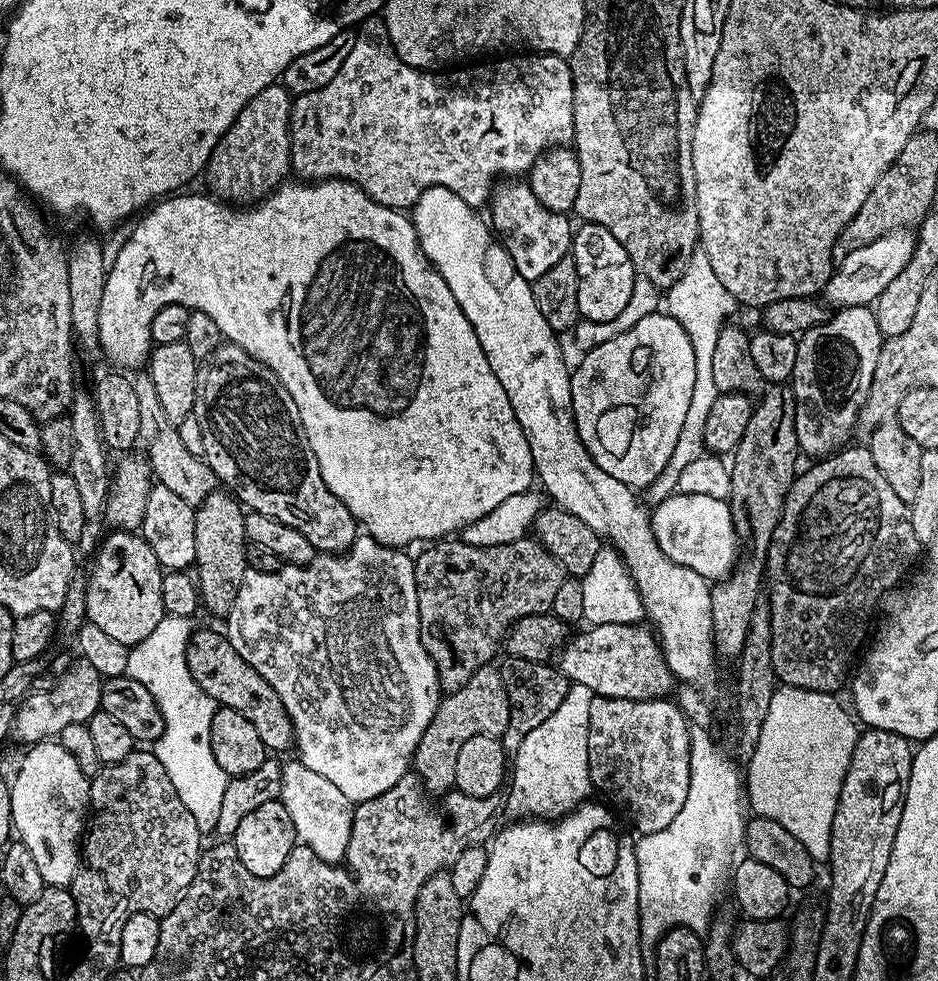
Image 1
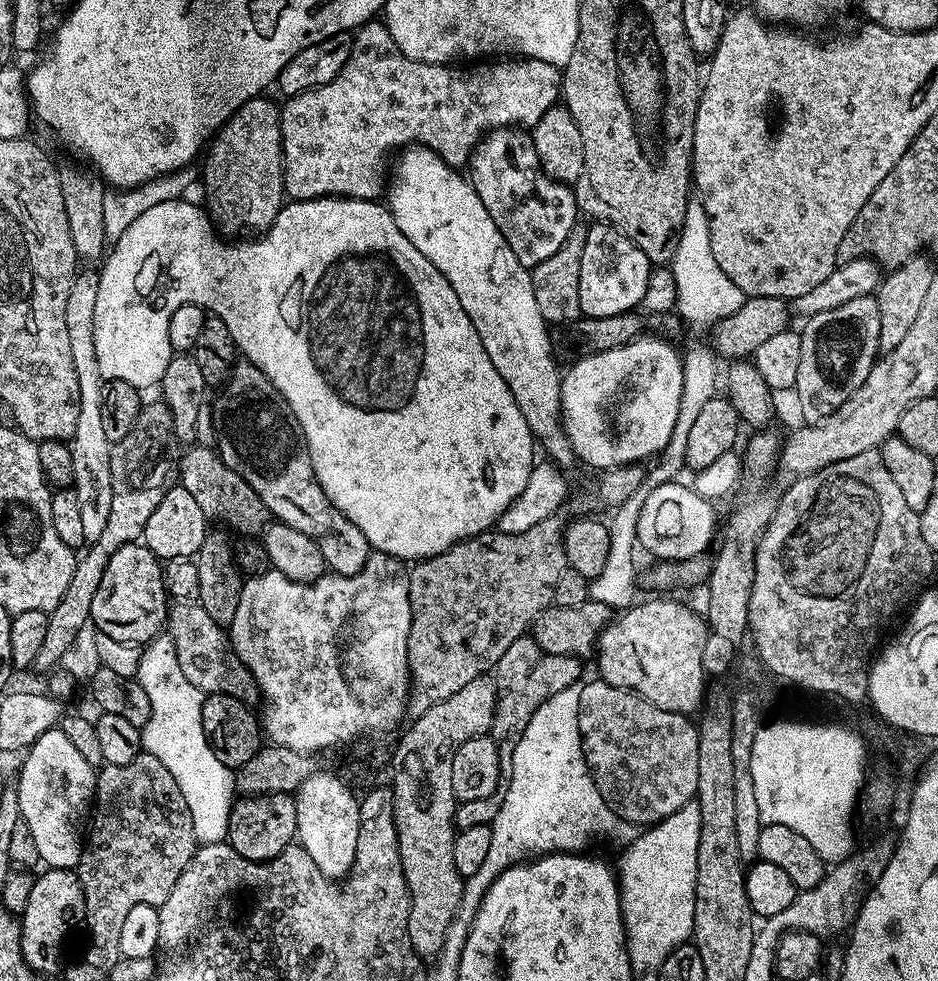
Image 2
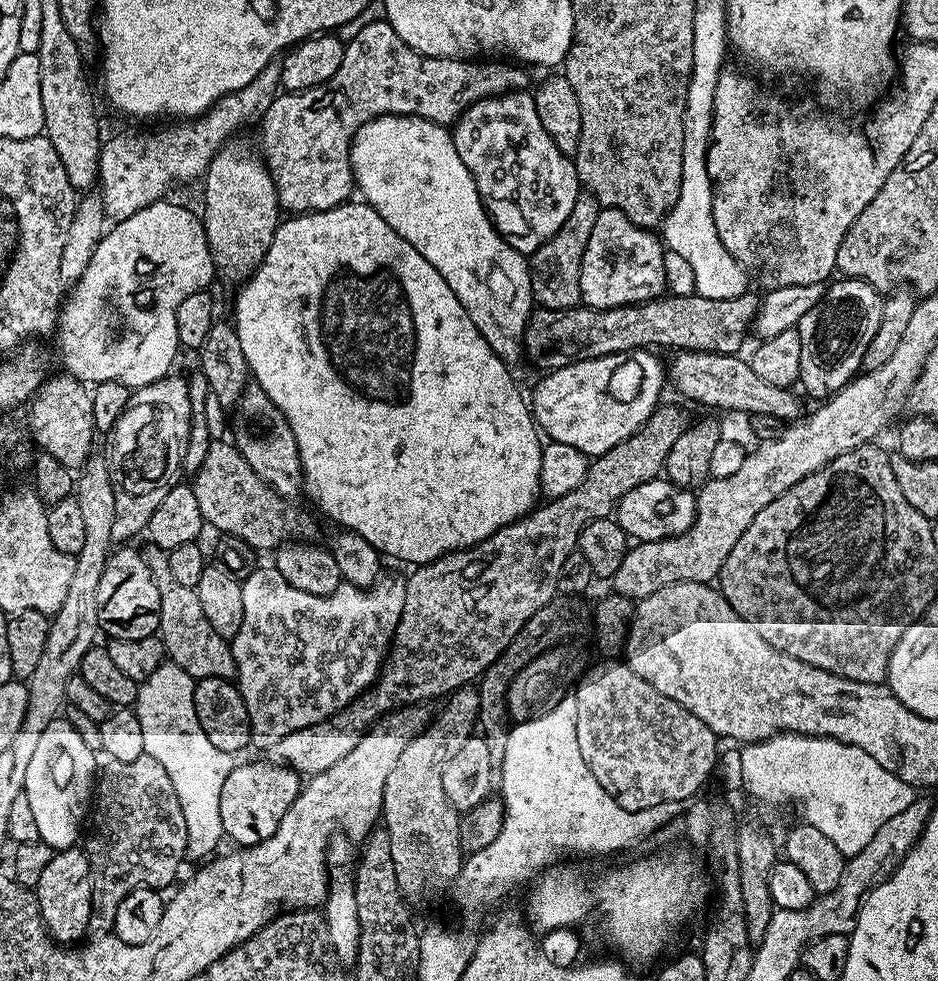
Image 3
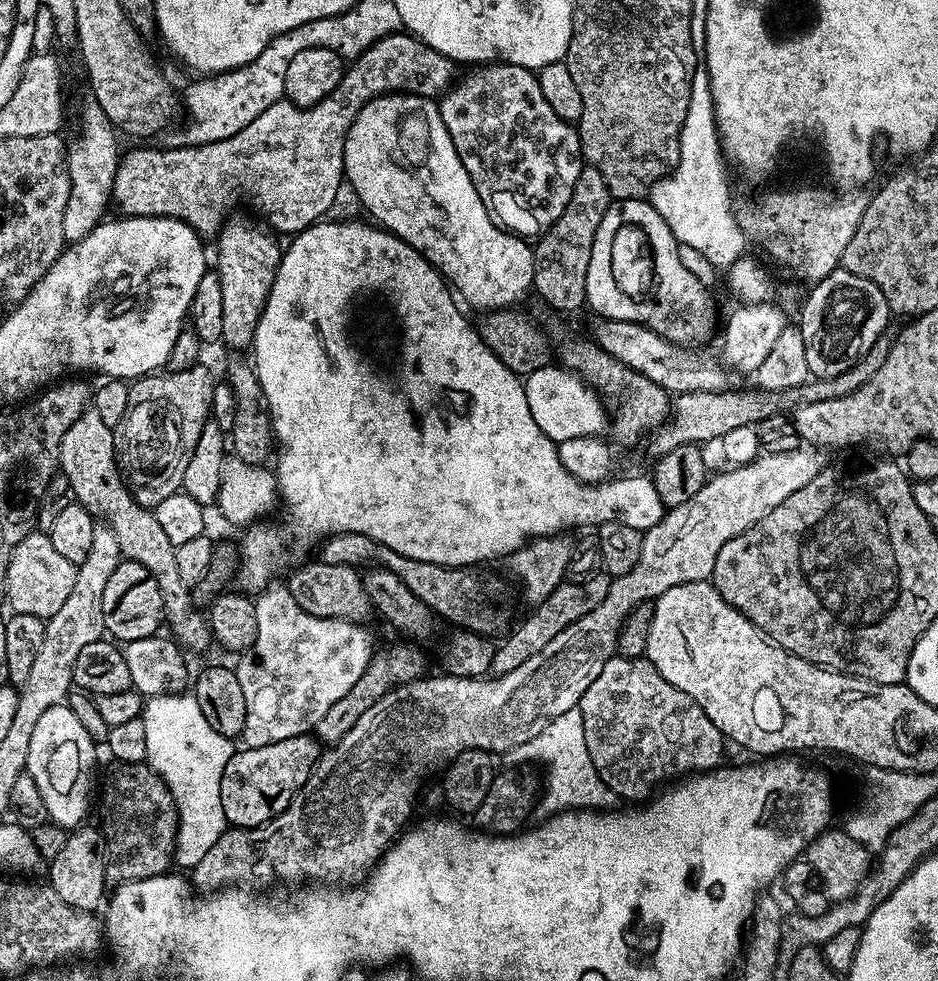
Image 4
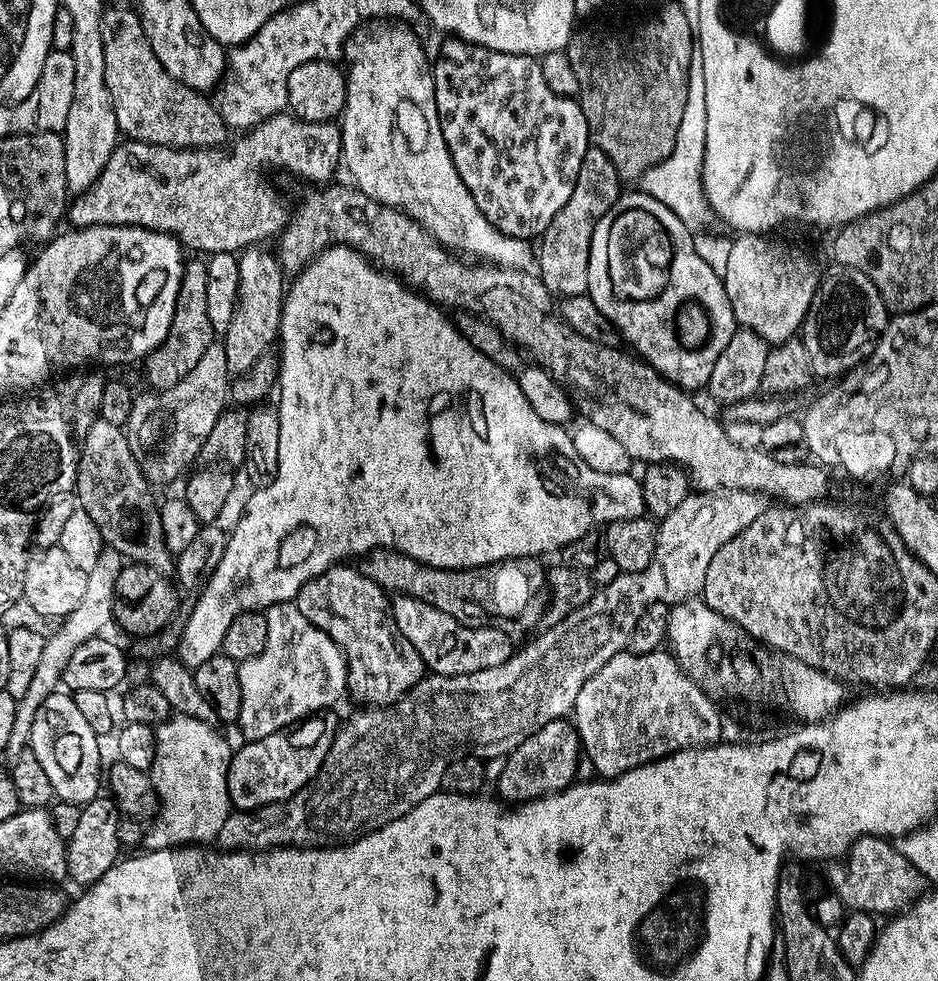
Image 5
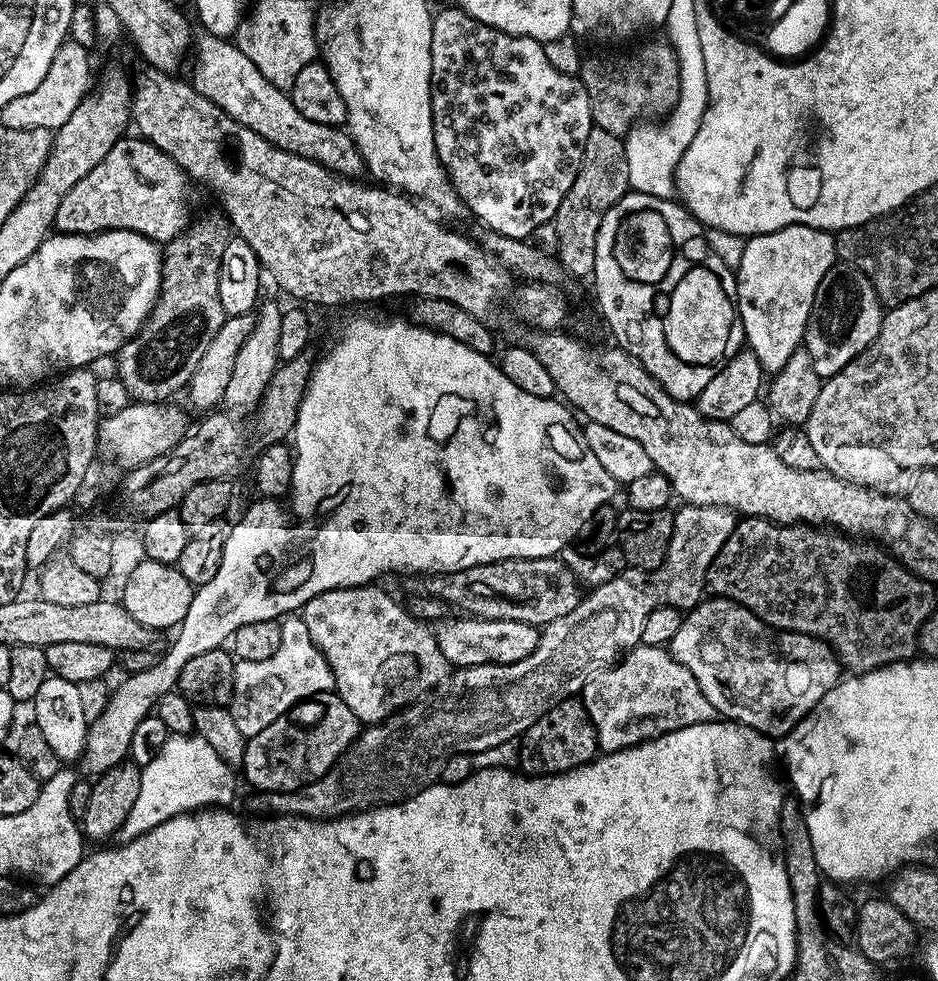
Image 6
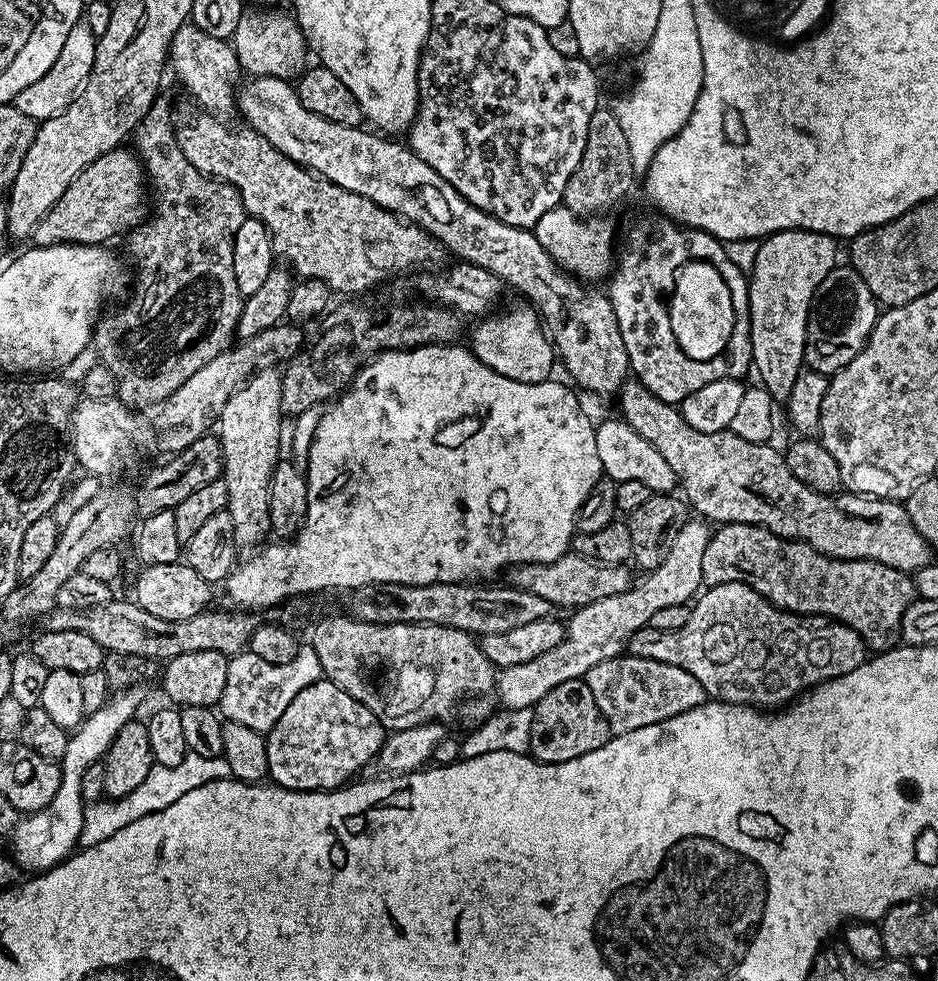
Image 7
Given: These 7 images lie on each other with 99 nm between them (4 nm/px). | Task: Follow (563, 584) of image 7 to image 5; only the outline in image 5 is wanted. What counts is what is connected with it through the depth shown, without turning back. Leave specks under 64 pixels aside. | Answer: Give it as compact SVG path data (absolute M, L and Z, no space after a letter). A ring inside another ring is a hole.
M376 548L359 557L358 567L366 578L370 578L370 582L378 582L380 588L426 602L426 606L434 606L434 610L450 614L450 618L460 624L517 634L539 625L548 608L550 585L546 568L540 563L537 557L519 556L477 568L435 568L392 548Z

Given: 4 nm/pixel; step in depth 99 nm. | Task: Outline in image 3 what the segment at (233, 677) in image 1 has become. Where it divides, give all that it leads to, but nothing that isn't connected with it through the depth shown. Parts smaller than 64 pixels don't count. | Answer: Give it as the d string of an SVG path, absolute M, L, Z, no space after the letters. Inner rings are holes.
M148 546L148 549L143 549L142 555L145 562L150 566L154 586L158 586L158 594L160 595L160 631L158 635L164 641L164 651L167 659L171 663L177 664L182 670L186 670L186 674L190 674L195 681L205 680L206 678L232 680L236 674L236 663L232 657L231 643L224 640L222 634L218 634L214 630L214 626L210 626L209 619L206 618L205 611L202 610L201 603L198 600L196 589L190 586L182 586L182 582L178 582L174 579L174 574L170 574L168 552L165 549Z

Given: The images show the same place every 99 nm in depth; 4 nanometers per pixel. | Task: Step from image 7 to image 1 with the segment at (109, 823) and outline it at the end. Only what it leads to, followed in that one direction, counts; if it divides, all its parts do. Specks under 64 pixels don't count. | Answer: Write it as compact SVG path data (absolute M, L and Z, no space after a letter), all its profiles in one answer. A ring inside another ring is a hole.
M165 615L142 642L131 645L128 649L127 676L134 682L142 682L146 690L158 702L158 710L164 719L164 729L154 741L154 751L158 762L166 766L182 806L194 814L201 833L208 834L215 829L218 809L222 806L222 794L230 777L214 762L214 750L210 750L210 722L218 707L216 701L204 693L202 686L194 682L186 662L188 641L194 631L193 621L187 616Z

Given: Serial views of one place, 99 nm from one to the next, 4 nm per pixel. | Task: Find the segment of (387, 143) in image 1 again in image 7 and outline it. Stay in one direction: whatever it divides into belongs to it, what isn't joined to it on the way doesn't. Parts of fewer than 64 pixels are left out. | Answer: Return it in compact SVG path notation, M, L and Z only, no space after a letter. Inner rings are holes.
M121 146L112 152L102 154L102 158L98 158L94 162L90 162L90 166L86 166L78 174L78 178L74 178L74 182L70 182L70 186L66 186L66 194L62 194L62 198L58 198L58 202L54 202L54 206L46 213L41 220L36 223L30 235L33 245L45 248L51 244L98 244L103 245L108 242L111 236L116 236L119 232L125 233L141 223L146 216L146 208L144 212L144 192L146 193L146 177L141 161L138 159L135 151L129 150L127 147Z

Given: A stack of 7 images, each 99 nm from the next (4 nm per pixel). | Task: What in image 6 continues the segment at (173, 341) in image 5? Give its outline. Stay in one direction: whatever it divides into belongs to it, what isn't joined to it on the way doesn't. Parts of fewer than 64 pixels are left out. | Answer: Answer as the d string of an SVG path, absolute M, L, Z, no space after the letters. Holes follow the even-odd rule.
M221 220L189 223L180 235L163 245L164 265L156 305L138 334L127 340L118 353L119 378L133 401L158 404L167 401L179 384L187 385L192 371L202 362L206 346L210 346L210 338L218 334L226 319L222 298L218 298L218 270L230 228Z

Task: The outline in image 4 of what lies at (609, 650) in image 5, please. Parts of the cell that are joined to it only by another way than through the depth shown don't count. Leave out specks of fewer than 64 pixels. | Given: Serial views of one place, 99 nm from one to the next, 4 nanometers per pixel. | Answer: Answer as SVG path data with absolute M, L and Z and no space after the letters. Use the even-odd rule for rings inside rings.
M793 446L789 452L784 453L765 451L750 464L729 467L727 469L729 472L720 472L717 476L715 473L704 483L702 490L698 490L698 494L694 494L694 498L690 498L690 502L682 502L682 506L667 509L661 520L644 533L642 554L638 558L634 570L630 570L630 574L615 577L608 587L606 598L602 598L602 602L598 606L594 606L594 610L590 614L578 618L578 622L570 622L570 626L566 626L560 634L554 635L554 638L546 646L543 646L542 650L539 650L533 657L526 659L522 666L515 667L509 673L504 673L495 678L473 678L447 674L431 676L431 674L428 674L419 680L410 681L409 684L397 684L395 688L389 688L385 696L378 698L378 702L374 702L374 706L370 706L370 710L366 710L366 714L362 714L362 718L358 718L358 722L354 722L354 726L350 726L348 733L338 743L331 745L327 750L321 751L319 760L312 767L310 778L306 778L306 782L293 796L286 811L257 828L234 828L231 826L225 828L222 838L218 838L218 842L214 842L214 846L210 846L210 851L203 856L202 862L198 862L198 866L191 869L191 883L197 889L200 887L201 893L211 894L223 889L225 886L272 884L275 880L312 880L308 882L359 882L363 880L366 873L374 868L377 860L384 855L388 845L396 839L401 829L409 823L407 820L408 815L412 812L412 803L415 802L416 795L420 792L420 783L423 782L424 775L431 768L438 767L437 769L439 769L441 766L447 765L458 753L464 752L468 748L493 754L499 754L499 752L500 754L506 754L511 748L522 746L522 742L530 742L530 738L534 738L539 732L546 730L546 726L550 726L550 722L554 718L558 718L558 714L566 714L566 710L577 707L582 694L586 694L590 682L594 682L594 678L598 678L598 674L602 674L602 666L606 666L606 662L617 655L621 625L631 615L632 609L644 601L655 602L659 596L666 594L666 590L670 590L670 586L709 579L714 570L714 561L718 559L718 550L722 550L722 546L726 546L726 542L730 542L730 538L738 538L738 534L742 534L747 528L754 526L754 522L758 522L763 516L770 514L770 510L774 510L774 506L778 506L778 502L786 502L786 498L790 498L790 494L794 494L794 490L802 490L802 486L806 486L806 482L814 479L819 472L825 471L826 464L824 464L823 454L825 455L823 451L817 450L812 446Z

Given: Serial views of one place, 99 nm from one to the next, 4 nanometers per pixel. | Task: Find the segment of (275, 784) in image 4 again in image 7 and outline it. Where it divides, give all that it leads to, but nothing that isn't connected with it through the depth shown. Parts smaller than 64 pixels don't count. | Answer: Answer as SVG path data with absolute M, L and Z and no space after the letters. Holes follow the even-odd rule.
M321 678L306 686L306 690L298 690L290 706L282 710L282 718L267 732L268 776L271 783L299 792L347 785L359 768L379 757L385 735L383 723L358 698L350 698L334 681Z

